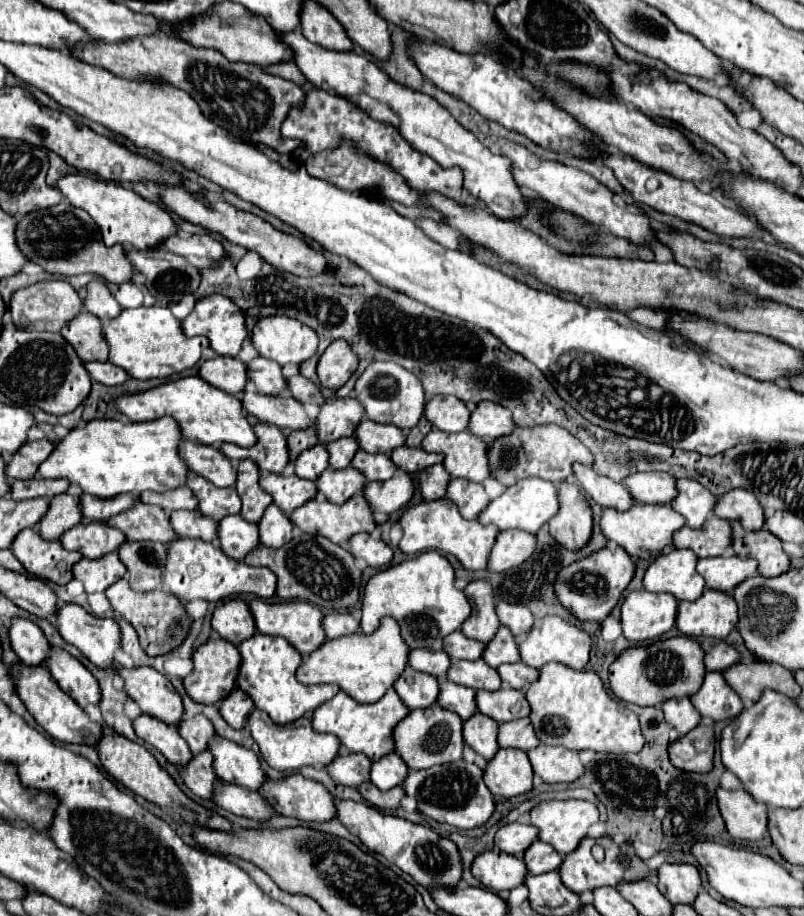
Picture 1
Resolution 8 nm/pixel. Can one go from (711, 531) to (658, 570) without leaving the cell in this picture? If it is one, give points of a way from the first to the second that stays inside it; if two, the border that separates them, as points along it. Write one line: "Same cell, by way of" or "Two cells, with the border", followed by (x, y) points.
Two cells, with the border (674, 547), (690, 549), (692, 550), (692, 552), (696, 553), (696, 556), (698, 556), (698, 558)

